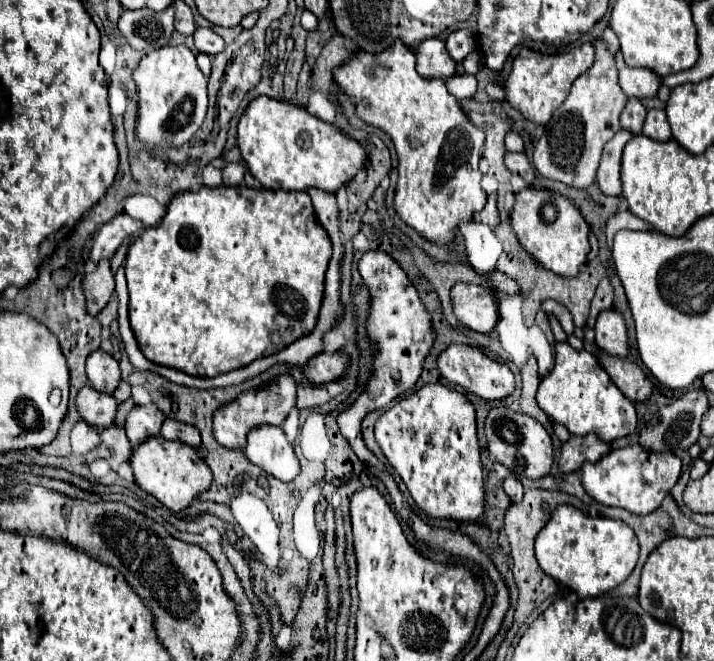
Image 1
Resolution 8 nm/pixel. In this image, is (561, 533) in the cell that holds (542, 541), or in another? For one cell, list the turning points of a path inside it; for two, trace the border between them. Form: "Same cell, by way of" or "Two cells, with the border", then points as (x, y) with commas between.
Same cell, by way of (556, 543)

